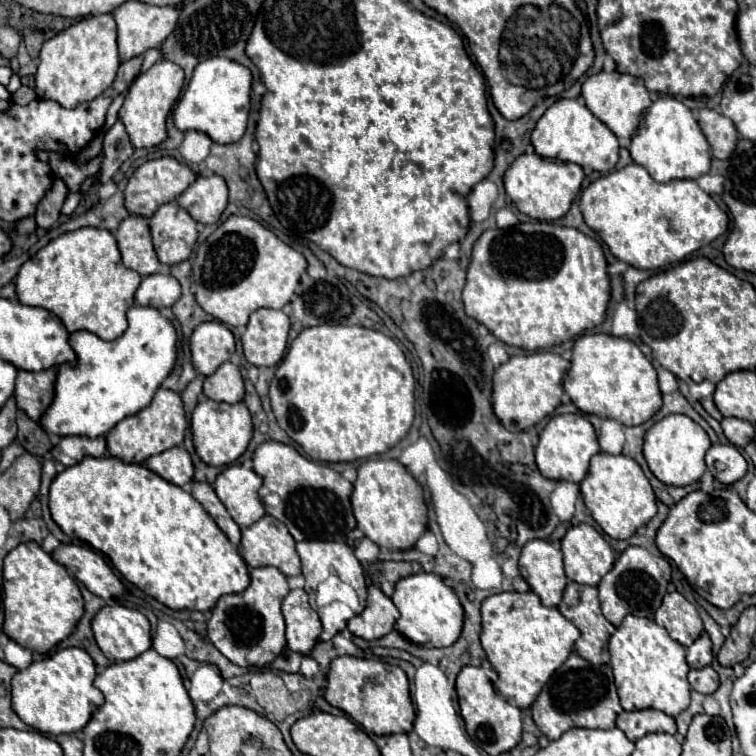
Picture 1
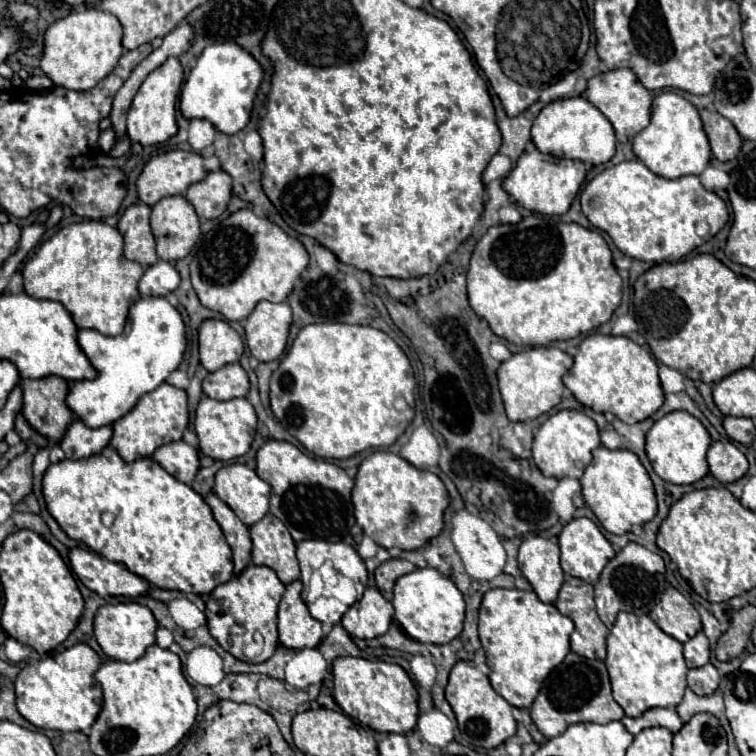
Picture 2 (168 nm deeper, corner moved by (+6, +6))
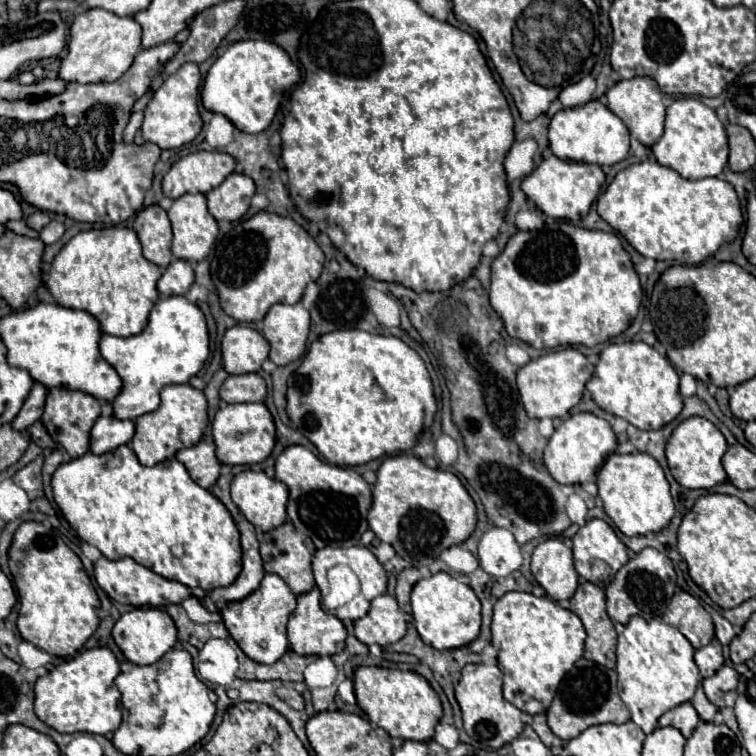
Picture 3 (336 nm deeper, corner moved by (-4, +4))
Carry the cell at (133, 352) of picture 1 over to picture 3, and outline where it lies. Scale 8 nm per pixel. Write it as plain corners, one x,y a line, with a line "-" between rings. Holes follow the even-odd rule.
185,296
159,298
151,310
147,328
129,338
115,338
103,334
101,356
123,378
121,394
111,402
113,414
121,420
135,420
141,414
159,408
159,394
163,386
187,384
205,364
209,356
209,330
201,308

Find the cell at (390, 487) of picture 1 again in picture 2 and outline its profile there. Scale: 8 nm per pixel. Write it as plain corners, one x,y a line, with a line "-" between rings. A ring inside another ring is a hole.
373,452
359,464
351,502
357,524
379,546
417,550
441,532
443,510
449,504
449,496
439,476
417,470
393,452

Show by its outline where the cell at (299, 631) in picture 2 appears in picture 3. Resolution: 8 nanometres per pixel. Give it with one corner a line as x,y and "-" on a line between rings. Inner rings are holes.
317,586
311,592
301,594
297,598
297,608
289,616
287,638
289,638
291,650
295,650
297,654
303,654
303,656
333,656
333,654
339,654
339,650
343,650
347,630
345,630
345,626
339,618
335,618
333,614
327,614
321,608
319,598
321,598
321,594
319,594

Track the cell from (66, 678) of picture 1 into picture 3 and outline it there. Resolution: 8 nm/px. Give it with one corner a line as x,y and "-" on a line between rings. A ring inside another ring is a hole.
109,648
85,650
63,664
55,666
51,672
41,676
35,684
35,714
47,726
57,732
89,732
89,734
109,734
121,724
121,694
115,686
115,676
121,672
115,654

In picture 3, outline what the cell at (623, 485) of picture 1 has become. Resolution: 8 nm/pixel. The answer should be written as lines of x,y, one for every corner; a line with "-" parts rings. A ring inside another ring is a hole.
611,454
599,472
597,486
607,516
625,536
661,532
675,514
675,504
665,472
649,454

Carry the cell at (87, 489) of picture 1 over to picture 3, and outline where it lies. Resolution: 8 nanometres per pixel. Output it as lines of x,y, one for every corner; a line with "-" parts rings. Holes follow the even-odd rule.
119,446
107,454
87,452
81,458
61,464
53,474
51,486
61,514
77,530
79,538
97,546
109,560
127,556
161,574
163,578
177,580
189,588
199,586
203,590
229,586
241,572
239,530
229,510
211,492
195,484
179,460
165,460
147,468
139,464
129,446
-
175,546
183,548
179,556
173,554

